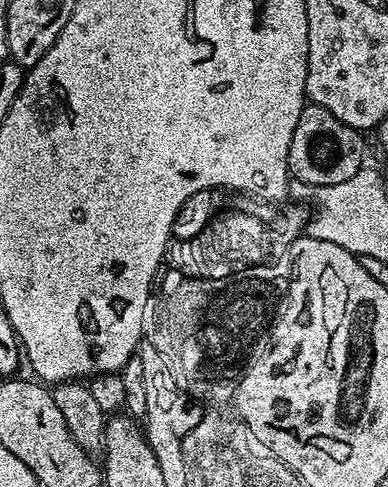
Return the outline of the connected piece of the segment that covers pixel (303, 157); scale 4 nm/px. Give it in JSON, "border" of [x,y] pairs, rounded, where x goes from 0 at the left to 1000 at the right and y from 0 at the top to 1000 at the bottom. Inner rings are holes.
{"border":[[[786,216],[778,238],[768,238],[768,263],[758,263],[758,287],[747,287],[747,320],[742,322],[742,355],[755,368],[786,374],[794,386],[817,382],[858,382],[881,378],[881,370],[902,370],[912,353],[938,339],[938,292],[930,269],[902,263],[861,238],[861,230],[840,230],[827,218]]]}

